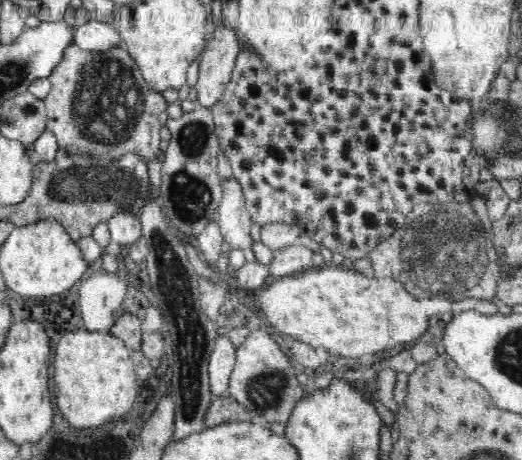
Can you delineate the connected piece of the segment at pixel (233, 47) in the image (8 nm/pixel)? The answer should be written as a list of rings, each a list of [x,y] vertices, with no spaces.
[[[217,26],[199,57],[197,104],[212,107],[223,96],[226,85],[231,79],[241,44],[237,41],[237,29]]]

